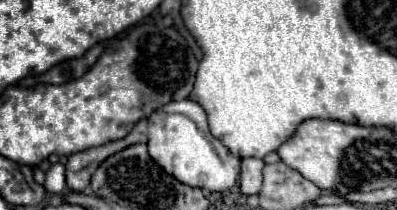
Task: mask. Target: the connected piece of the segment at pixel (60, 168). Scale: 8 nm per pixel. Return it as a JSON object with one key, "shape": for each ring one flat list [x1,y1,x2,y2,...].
{"shape":[[53,164,47,172,47,180,45,180,45,190,47,192,63,192,65,188,65,166,63,164]]}

